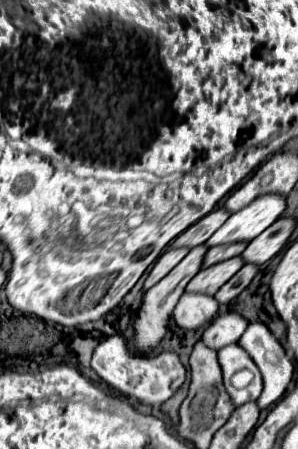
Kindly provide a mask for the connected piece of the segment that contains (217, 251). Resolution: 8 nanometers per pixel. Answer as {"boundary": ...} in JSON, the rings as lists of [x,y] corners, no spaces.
{"boundary":[[[236,242],[236,246],[214,246],[208,250],[208,254],[204,258],[204,266],[212,266],[212,264],[228,260],[232,256],[240,256],[246,246],[248,246],[248,242]]]}

